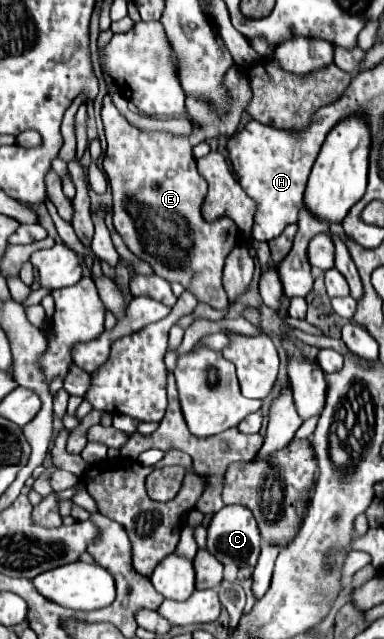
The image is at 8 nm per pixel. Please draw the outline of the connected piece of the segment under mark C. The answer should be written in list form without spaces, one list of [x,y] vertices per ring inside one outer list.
[[[226,505],[208,523],[208,539],[206,539],[206,551],[212,551],[212,555],[222,563],[228,565],[230,561],[238,567],[250,567],[254,569],[256,559],[260,555],[260,531],[256,527],[254,515],[242,507],[242,505]]]

